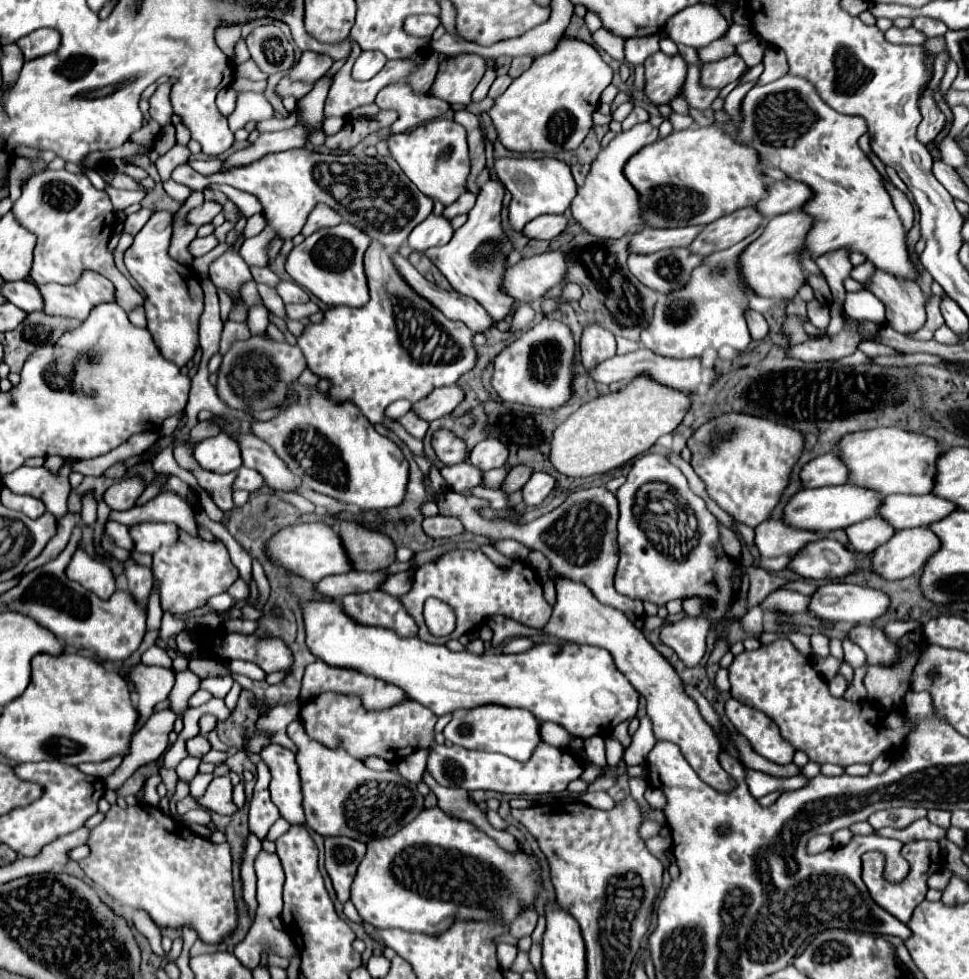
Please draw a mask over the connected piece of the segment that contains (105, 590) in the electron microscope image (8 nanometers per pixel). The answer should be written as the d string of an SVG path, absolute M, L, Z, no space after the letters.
M81 549L75 551L67 567L67 577L81 583L101 599L109 599L115 593L115 579L107 561L101 557L89 557Z

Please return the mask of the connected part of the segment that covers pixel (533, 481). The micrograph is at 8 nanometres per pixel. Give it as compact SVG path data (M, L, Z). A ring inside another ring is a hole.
M533 473L531 479L523 485L523 501L525 505L529 507L535 507L535 505L541 505L543 499L551 493L555 485L555 479L547 473Z

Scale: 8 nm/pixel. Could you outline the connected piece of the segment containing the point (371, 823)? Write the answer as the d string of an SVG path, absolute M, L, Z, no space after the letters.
M293 721L287 727L287 735L297 745L297 765L299 765L299 777L301 777L305 819L307 819L307 825L315 829L317 833L325 837L345 835L345 837L353 837L367 843L367 841L397 833L403 825L411 823L423 809L423 795L417 791L417 785L407 781L399 773L371 771L361 761L345 753L343 749L329 749L321 745L319 741L311 741L309 735L305 735L305 727L301 725L301 721Z

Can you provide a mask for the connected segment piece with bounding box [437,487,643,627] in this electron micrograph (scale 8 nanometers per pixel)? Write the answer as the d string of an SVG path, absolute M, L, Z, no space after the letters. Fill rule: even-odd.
M605 487L579 489L571 493L565 499L565 503L559 505L555 511L525 525L487 521L475 509L469 507L469 501L473 499L467 495L461 495L455 491L443 491L437 501L439 515L457 517L467 531L487 535L493 539L515 539L533 551L541 551L549 559L553 573L587 585L603 605L611 605L619 609L637 627L643 625L643 603L637 599L633 601L629 597L619 595L613 587L613 575L615 575L617 561L619 561L619 553L617 553L619 511L617 511L617 497L609 489Z

